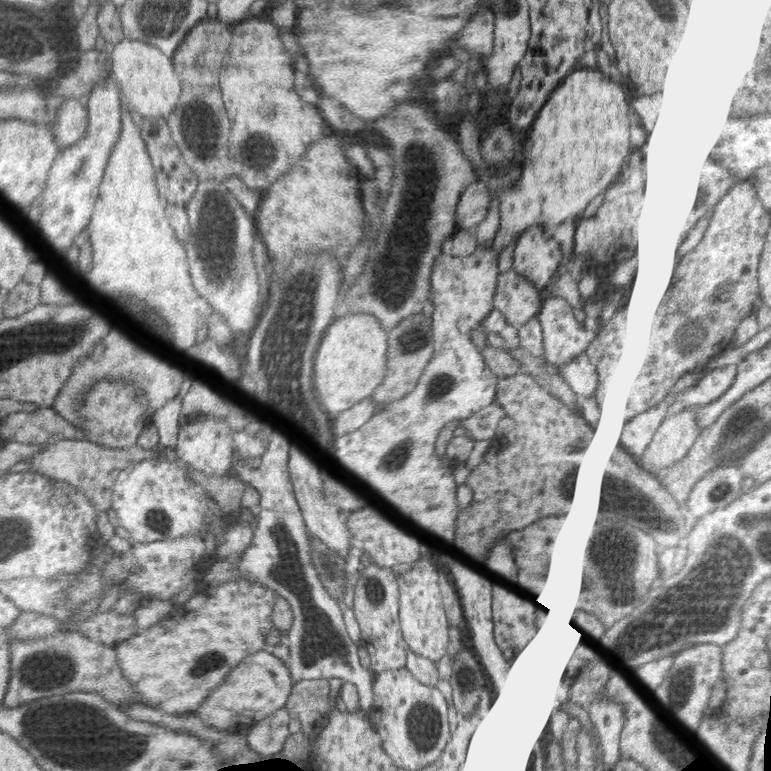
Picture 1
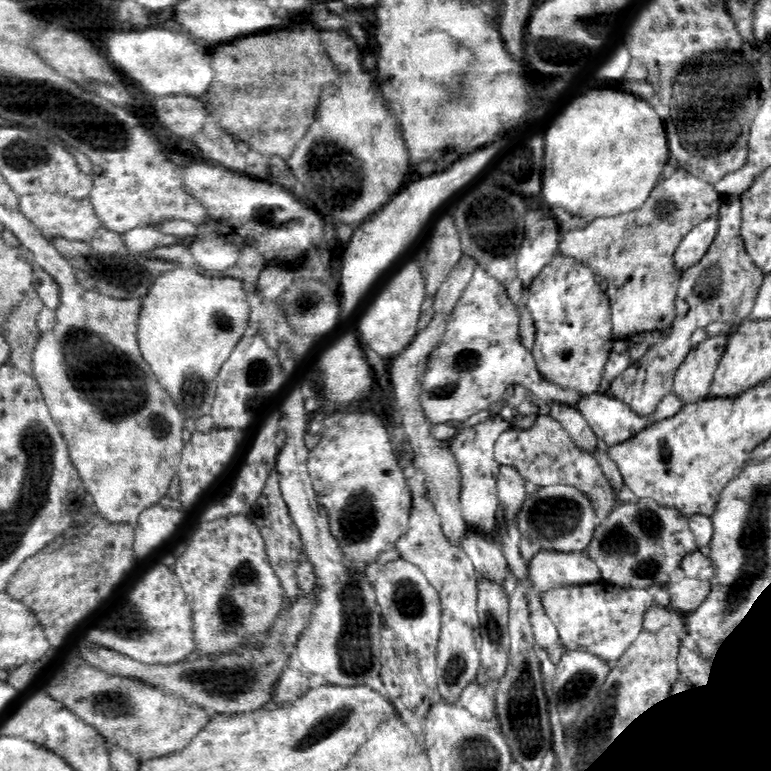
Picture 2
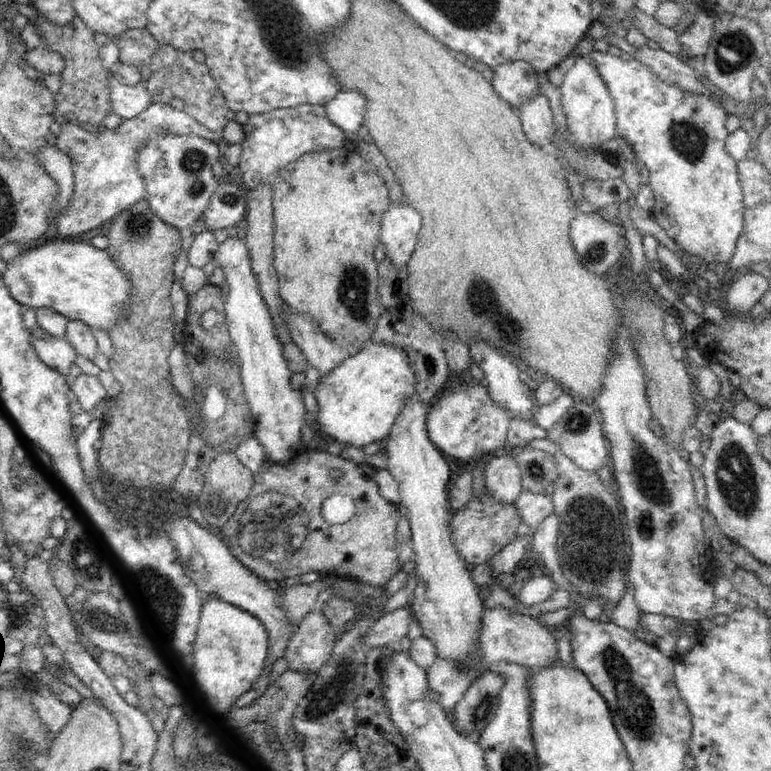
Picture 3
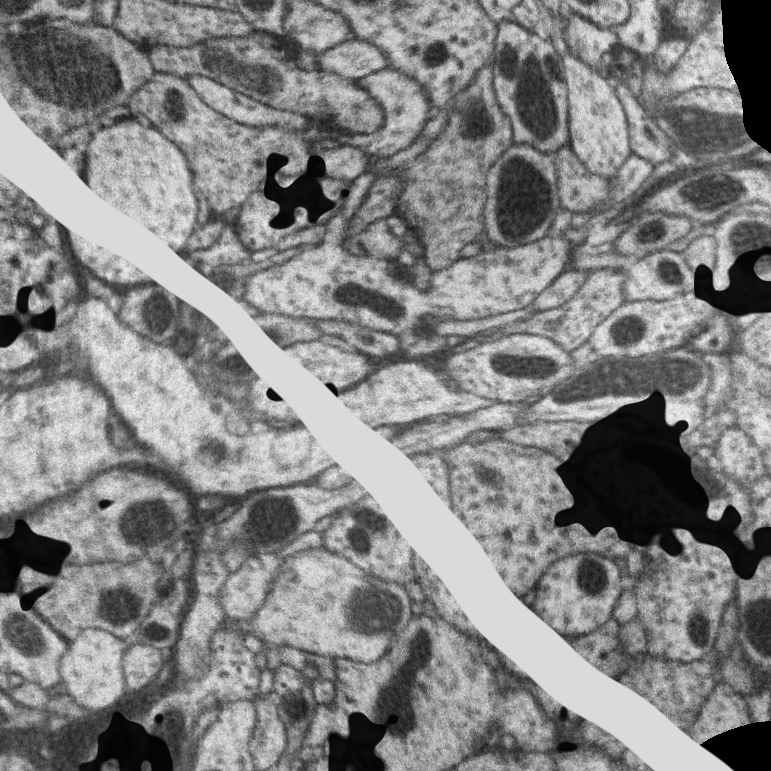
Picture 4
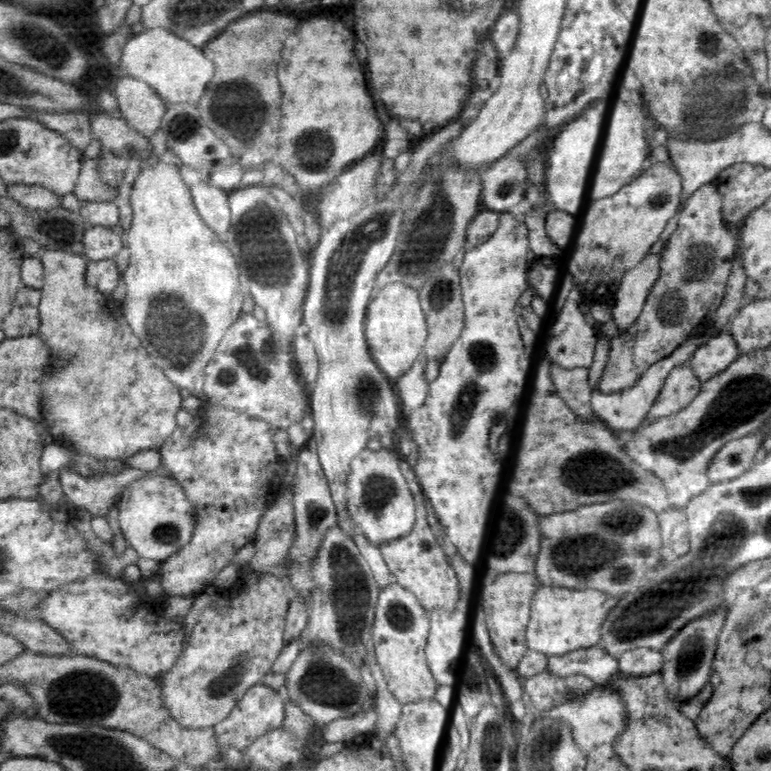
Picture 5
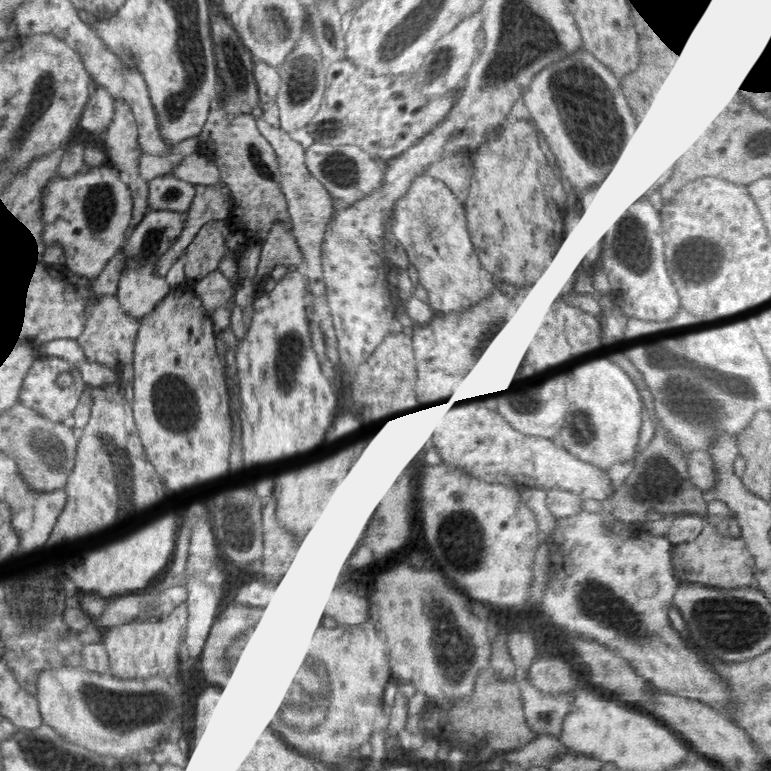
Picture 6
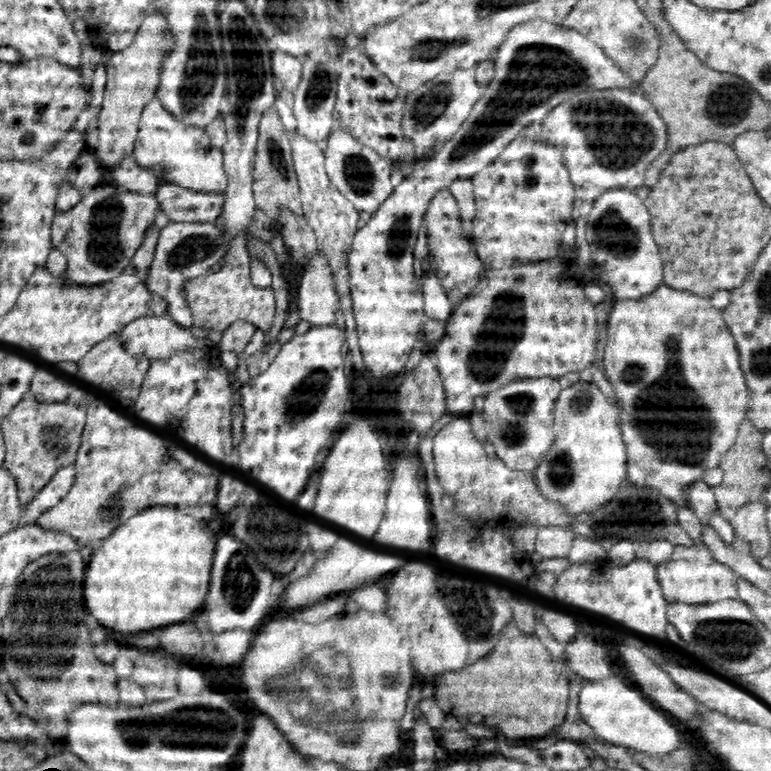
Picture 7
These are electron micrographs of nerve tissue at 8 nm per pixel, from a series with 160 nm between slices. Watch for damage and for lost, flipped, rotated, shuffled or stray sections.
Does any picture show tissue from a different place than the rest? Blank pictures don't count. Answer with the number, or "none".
3

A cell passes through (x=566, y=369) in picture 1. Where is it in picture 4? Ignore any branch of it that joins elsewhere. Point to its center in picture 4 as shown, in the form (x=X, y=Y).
(x=325, y=282)

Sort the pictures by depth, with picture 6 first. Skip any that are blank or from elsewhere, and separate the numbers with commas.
6, 7, 2, 4, 5, 1

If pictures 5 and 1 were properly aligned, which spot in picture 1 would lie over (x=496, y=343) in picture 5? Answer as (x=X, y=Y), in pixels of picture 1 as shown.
(x=467, y=369)

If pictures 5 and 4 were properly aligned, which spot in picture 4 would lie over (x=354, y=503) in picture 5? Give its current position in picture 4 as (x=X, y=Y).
(x=523, y=392)

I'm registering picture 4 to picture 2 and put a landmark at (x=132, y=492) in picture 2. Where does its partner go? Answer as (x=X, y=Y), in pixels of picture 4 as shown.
(x=496, y=690)

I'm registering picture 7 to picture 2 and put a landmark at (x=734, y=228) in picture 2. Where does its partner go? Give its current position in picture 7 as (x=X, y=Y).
(x=37, y=504)

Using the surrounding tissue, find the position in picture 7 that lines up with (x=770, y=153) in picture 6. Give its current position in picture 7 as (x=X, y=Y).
(x=745, y=107)

